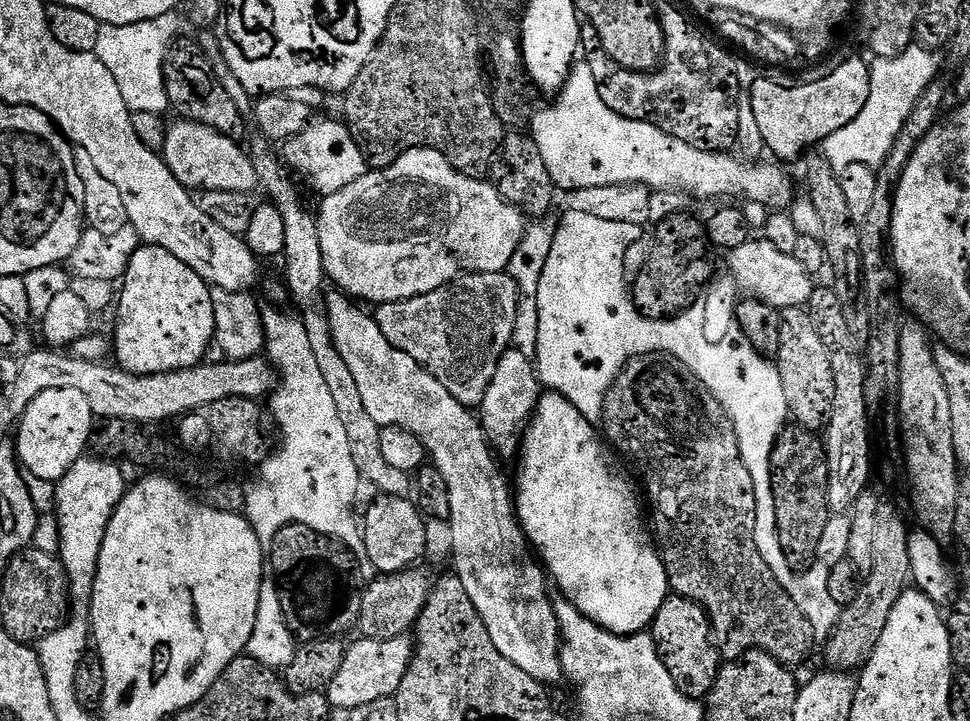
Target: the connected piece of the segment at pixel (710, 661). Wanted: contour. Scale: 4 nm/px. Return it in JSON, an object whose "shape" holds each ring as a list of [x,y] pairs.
{"shape":[[[672,594],[662,602],[654,621],[655,628],[656,640],[660,643],[658,652],[663,657],[670,674],[674,674],[680,691],[686,696],[695,698],[706,695],[720,676],[722,659],[720,660],[720,652],[716,649],[714,630],[705,624],[703,612],[690,604],[685,596]]]}

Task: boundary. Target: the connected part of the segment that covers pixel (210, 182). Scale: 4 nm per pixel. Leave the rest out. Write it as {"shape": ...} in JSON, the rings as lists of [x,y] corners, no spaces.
{"shape":[[[179,119],[176,124],[170,124],[166,131],[162,155],[167,168],[174,174],[178,182],[181,182],[184,188],[191,192],[203,193],[226,192],[226,193],[255,193],[255,189],[262,184],[261,175],[250,156],[249,151],[235,137],[226,136],[220,131],[202,124],[195,120]]]}

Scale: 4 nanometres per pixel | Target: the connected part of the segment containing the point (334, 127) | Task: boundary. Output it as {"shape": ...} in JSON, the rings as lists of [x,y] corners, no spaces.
{"shape":[[[320,120],[309,123],[297,136],[283,141],[284,156],[292,168],[305,172],[316,183],[320,194],[346,190],[346,186],[358,182],[370,171],[366,158],[358,146],[358,142],[352,137],[352,131],[347,123],[336,120]]]}

